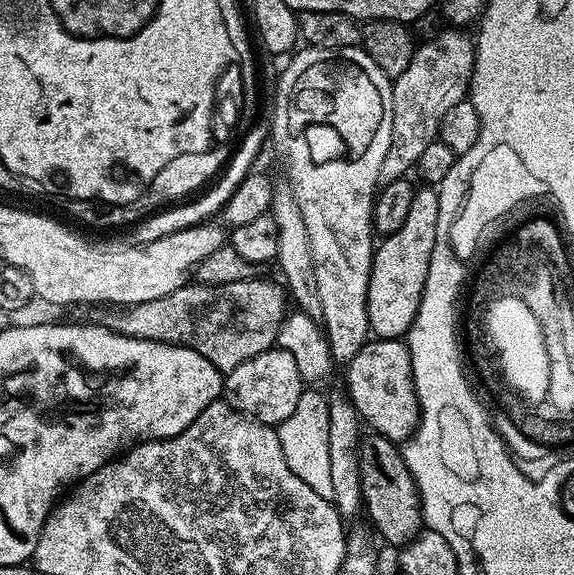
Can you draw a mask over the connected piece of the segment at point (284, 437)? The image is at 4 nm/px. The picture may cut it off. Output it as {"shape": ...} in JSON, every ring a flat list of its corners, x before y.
{"shape":[[306,390,296,402,296,410,292,410,292,414,288,414,288,418,284,418,284,422,277,425,276,431,280,438,280,450,284,450,284,462,288,462,292,474,296,474,296,478,300,478,300,482,308,482,308,486,312,486,312,490,316,490,316,494,320,494,325,500,333,501,332,473,328,458,329,425,330,400,327,397,322,397,318,392]]}

